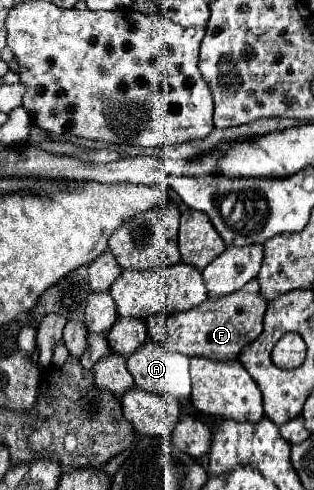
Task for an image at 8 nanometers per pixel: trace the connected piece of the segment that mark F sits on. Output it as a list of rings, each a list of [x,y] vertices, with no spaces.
[[[258,279],[248,281],[238,293],[230,293],[226,297],[208,297],[202,305],[178,311],[166,317],[166,321],[156,321],[156,317],[148,317],[148,335],[162,343],[168,351],[178,351],[184,355],[200,355],[210,359],[236,359],[240,349],[250,341],[258,339],[262,333],[262,319],[266,313],[266,299],[260,297]]]

